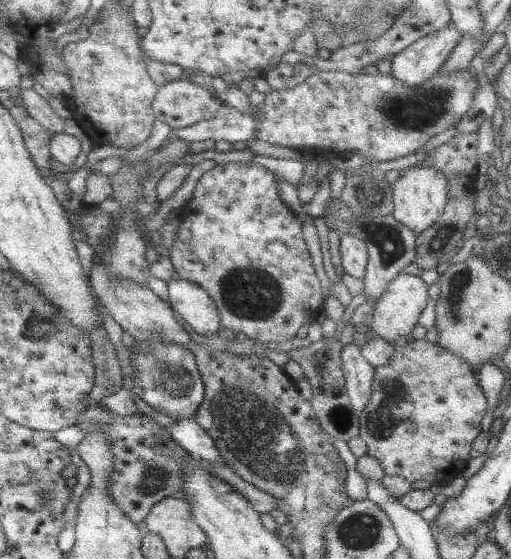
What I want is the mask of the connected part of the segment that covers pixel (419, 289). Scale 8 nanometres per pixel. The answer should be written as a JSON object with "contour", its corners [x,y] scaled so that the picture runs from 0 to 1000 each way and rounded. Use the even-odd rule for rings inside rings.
{"contour":[[[802,490],[775,492],[767,503],[759,504],[751,524],[734,538],[724,574],[718,574],[710,585],[689,597],[687,614],[705,621],[728,603],[742,603],[763,615],[771,615],[773,608],[785,599],[800,605],[802,592],[818,576],[822,558],[834,549],[834,537],[840,533],[834,524],[838,524],[838,512],[820,494]]]}

